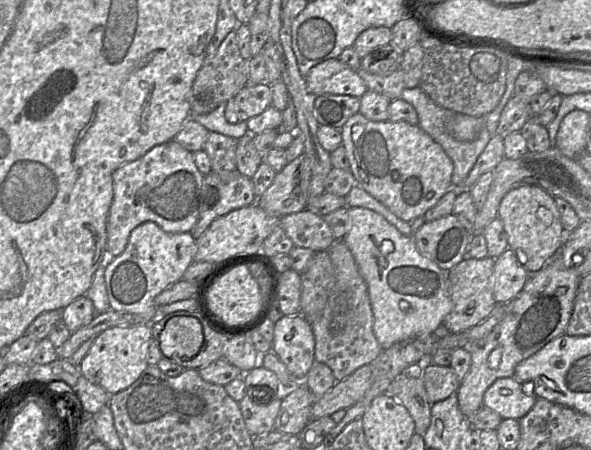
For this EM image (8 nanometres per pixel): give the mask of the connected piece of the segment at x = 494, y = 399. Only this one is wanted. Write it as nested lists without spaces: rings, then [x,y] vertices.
[[[514,377],[497,379],[484,393],[483,406],[497,412],[503,419],[517,419],[524,417],[534,406],[537,397],[529,392],[528,384],[517,381]]]

